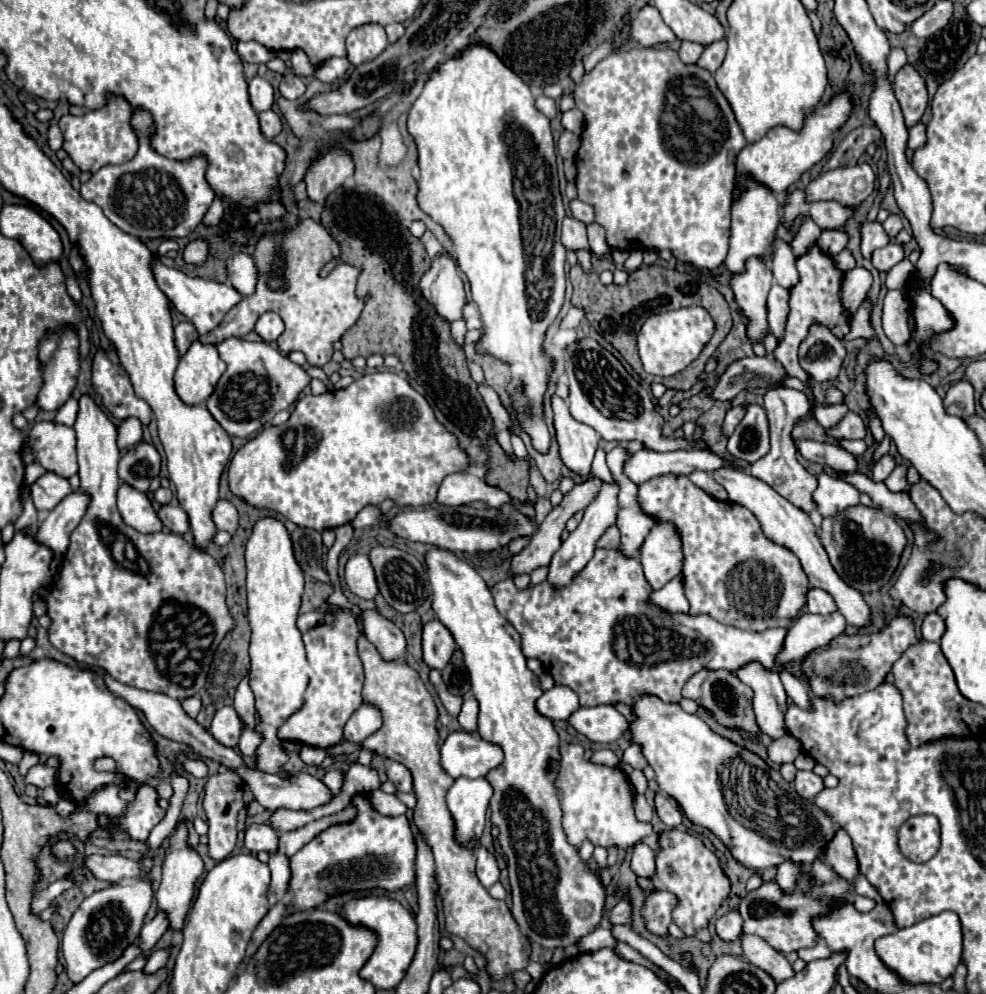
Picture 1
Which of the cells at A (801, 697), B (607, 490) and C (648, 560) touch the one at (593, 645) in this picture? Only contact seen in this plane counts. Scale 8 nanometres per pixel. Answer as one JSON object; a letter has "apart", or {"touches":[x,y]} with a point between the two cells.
{"A":{"touches":[793,676]},"B":{"touches":[575,573]},"C":{"touches":[643,574]}}

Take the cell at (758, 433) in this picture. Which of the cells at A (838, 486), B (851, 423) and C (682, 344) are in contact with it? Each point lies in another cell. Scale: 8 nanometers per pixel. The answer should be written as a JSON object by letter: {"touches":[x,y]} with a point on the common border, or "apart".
{"A":"apart","B":"apart","C":"apart"}

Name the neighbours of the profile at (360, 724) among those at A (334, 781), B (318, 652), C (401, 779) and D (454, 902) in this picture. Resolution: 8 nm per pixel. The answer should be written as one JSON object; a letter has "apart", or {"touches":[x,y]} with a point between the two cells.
{"A":"apart","B":{"touches":[347,721]},"C":"apart","D":{"touches":[375,731]}}

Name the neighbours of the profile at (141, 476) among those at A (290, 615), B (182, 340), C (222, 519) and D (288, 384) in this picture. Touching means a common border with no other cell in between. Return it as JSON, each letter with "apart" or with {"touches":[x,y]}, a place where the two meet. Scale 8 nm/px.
{"A":"apart","B":"apart","C":"apart","D":"apart"}

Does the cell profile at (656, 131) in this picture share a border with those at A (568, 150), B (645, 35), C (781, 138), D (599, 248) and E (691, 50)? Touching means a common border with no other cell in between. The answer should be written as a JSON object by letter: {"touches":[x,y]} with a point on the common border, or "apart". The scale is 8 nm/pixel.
{"A":{"touches":[579,147]},"B":{"touches":[650,46]},"C":{"touches":[736,158]},"D":{"touches":[605,234]},"E":{"touches":[683,61]}}

